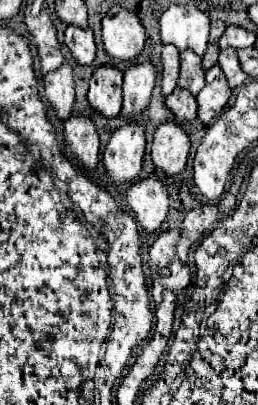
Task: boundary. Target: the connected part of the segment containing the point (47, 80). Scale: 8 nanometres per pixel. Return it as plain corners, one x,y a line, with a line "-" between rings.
64,62
56,72
44,76
44,96
60,122
72,116
74,106
74,74
70,62

